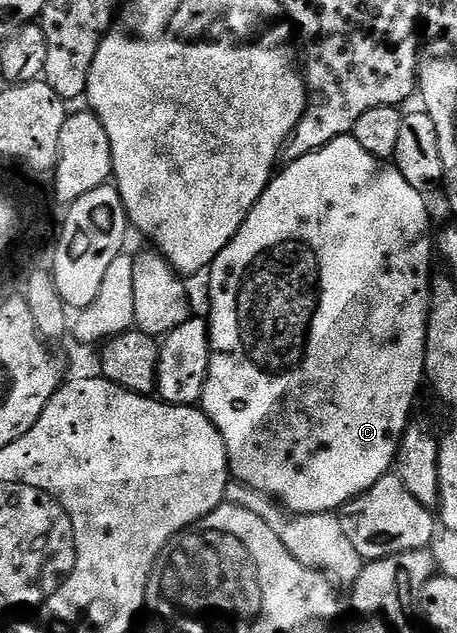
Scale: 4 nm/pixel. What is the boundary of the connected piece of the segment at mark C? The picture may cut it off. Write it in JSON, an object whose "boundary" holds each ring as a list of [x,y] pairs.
{"boundary":[[[354,135],[341,136],[328,142],[328,146],[324,146],[312,154],[304,154],[304,158],[286,164],[271,180],[270,185],[264,190],[264,194],[260,194],[260,198],[256,202],[256,206],[252,206],[248,218],[244,218],[244,226],[240,226],[240,230],[234,235],[232,242],[228,242],[228,246],[224,246],[224,250],[220,250],[220,254],[208,269],[208,277],[210,276],[210,316],[208,315],[210,361],[200,401],[201,410],[210,419],[212,426],[216,426],[216,430],[220,430],[220,438],[224,438],[231,477],[237,483],[247,484],[252,490],[258,490],[260,494],[269,496],[271,500],[277,502],[285,511],[293,515],[303,516],[304,514],[320,514],[321,512],[341,510],[348,501],[355,500],[357,496],[364,494],[372,486],[376,486],[376,482],[380,482],[380,478],[387,475],[395,467],[401,438],[412,419],[410,411],[414,408],[414,399],[417,398],[418,391],[424,388],[426,378],[424,342],[428,334],[430,282],[432,279],[432,271],[430,272],[430,248],[432,252],[430,208],[426,205],[426,200],[427,197],[423,193],[412,190],[412,186],[408,186],[408,178],[404,178],[404,174],[400,174],[400,170],[394,167],[393,163],[380,161],[372,154],[368,154],[368,150],[364,150],[364,146],[360,146],[360,142],[356,142]]]}

